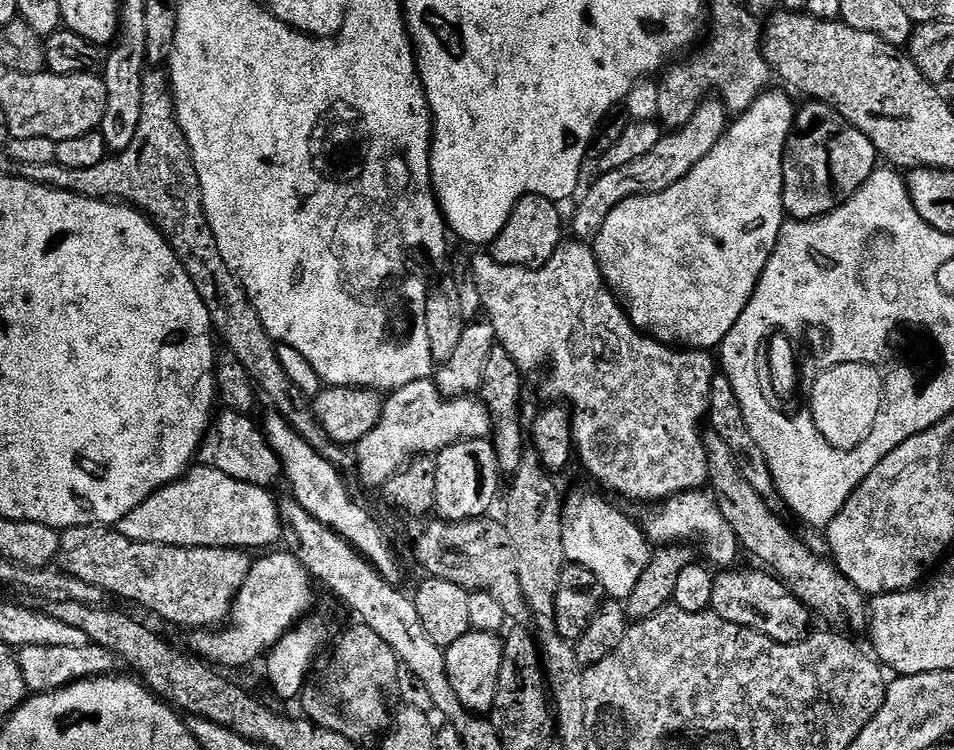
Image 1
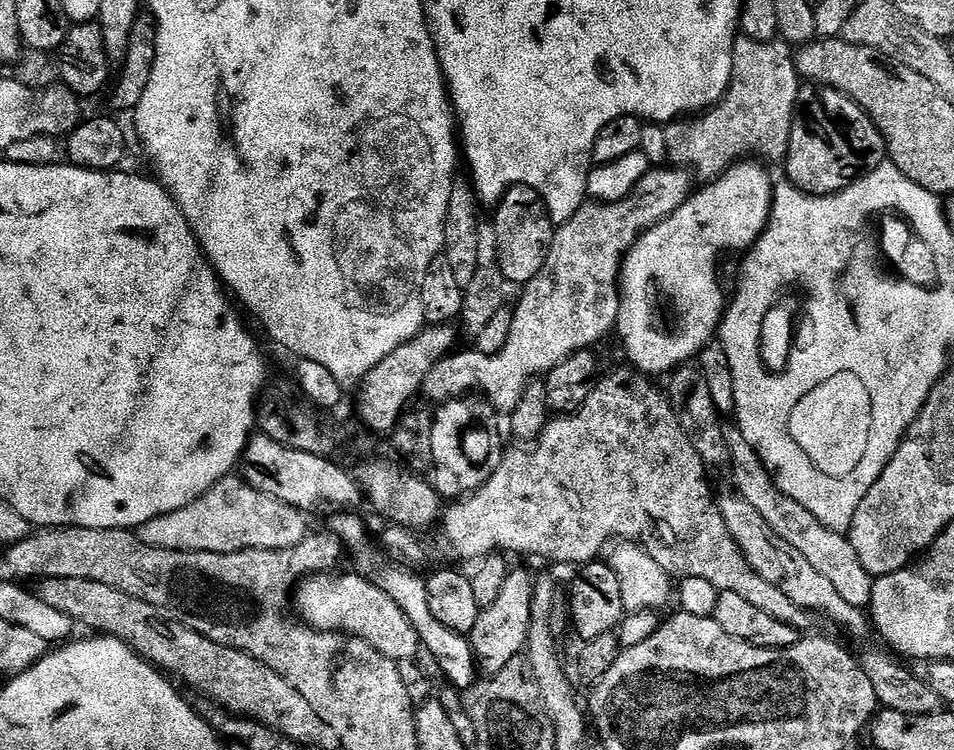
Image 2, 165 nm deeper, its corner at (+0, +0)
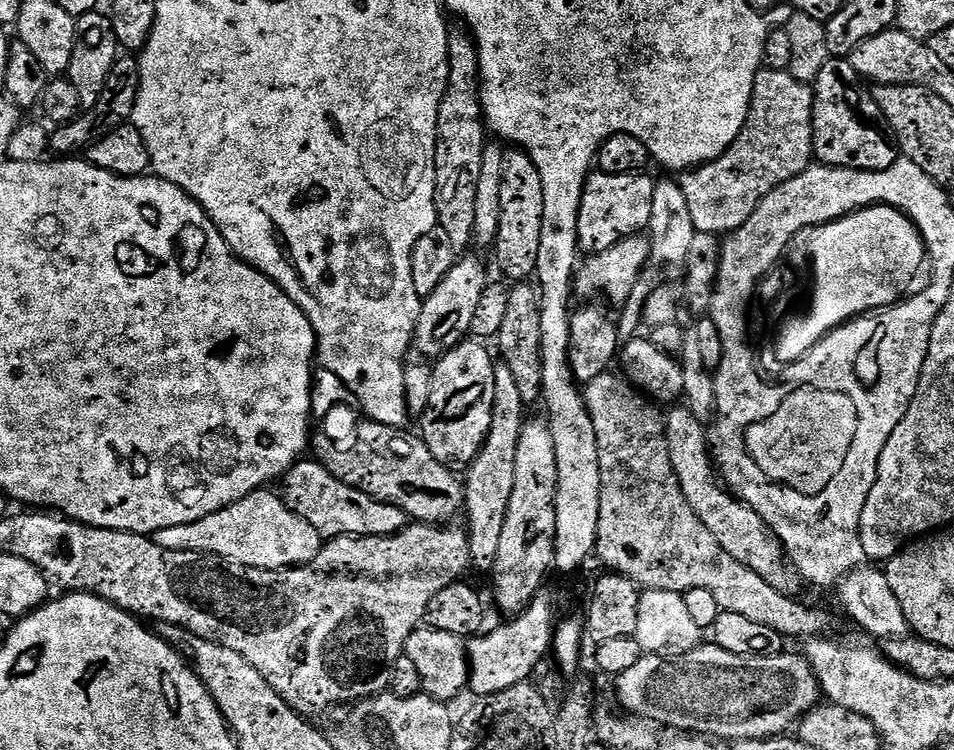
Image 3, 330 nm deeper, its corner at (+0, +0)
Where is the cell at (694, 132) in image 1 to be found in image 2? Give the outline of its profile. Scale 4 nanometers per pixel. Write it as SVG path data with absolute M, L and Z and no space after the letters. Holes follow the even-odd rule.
M675 166L653 167L626 198L613 204L585 202L578 214L574 214L574 218L555 229L542 270L538 270L530 283L523 285L521 292L524 293L521 294L520 301L514 304L510 338L506 338L504 349L493 356L475 350L453 351L442 362L438 362L438 366L434 366L430 374L426 374L422 396L428 400L436 400L435 402L447 402L469 394L479 394L497 413L510 414L514 411L518 402L522 401L528 384L554 370L576 352L591 349L594 346L591 344L615 333L616 319L620 313L620 264L624 261L625 254L631 250L640 233L666 219L675 208L688 200L693 191L693 177L685 169Z

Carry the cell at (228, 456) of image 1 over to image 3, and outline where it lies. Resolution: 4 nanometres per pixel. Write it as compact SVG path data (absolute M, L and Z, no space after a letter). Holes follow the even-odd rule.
M304 458L293 464L284 473L282 483L284 483L282 496L290 511L297 512L302 519L310 522L310 526L314 526L314 530L318 530L321 537L324 538L334 536L393 536L395 532L405 527L410 520L405 512L398 510L398 506L383 504L375 496L366 494L357 488L346 486L346 482L338 482L338 478L334 478L334 474L330 474L319 462L312 458Z

